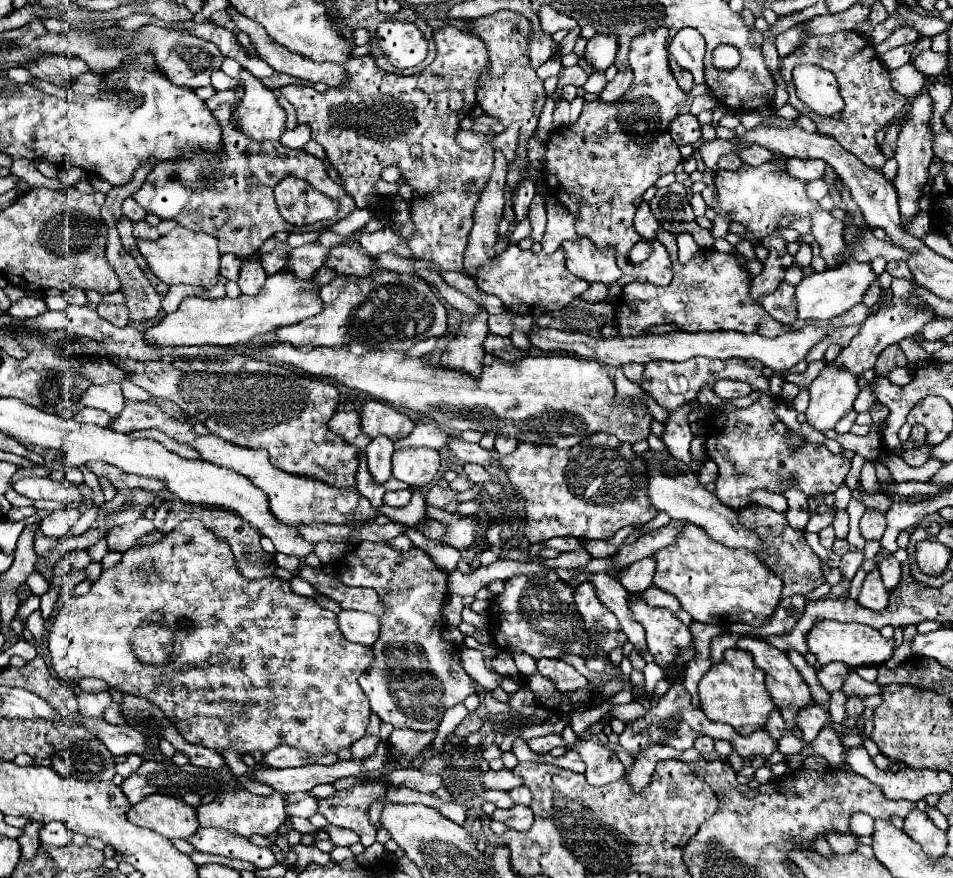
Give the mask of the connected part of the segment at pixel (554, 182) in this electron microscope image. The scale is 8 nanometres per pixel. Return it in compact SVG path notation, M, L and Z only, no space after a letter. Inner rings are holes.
M657 27L653 31L649 29L641 35L637 35L629 47L629 65L633 67L633 75L635 75L631 89L617 101L605 102L600 98L595 101L585 101L579 119L573 125L563 127L561 131L557 129L549 137L547 147L545 147L547 157L545 157L543 171L545 171L545 181L547 181L551 195L555 199L559 199L559 203L563 203L575 215L575 231L581 237L589 237L601 249L607 245L617 247L617 251L619 251L617 265L623 271L623 277L617 281L619 285L627 285L631 281L669 285L673 279L669 253L659 241L649 241L651 255L647 261L631 263L631 259L629 259L629 251L633 249L633 245L643 241L643 237L633 227L633 215L635 215L639 203L643 201L641 199L643 193L651 185L655 185L655 181L659 177L671 173L683 161L679 147L673 143L673 139L669 135L669 123L677 117L679 109L683 109L683 105L687 101L687 93L677 85L677 81L673 79L673 73L669 69L667 47L665 47L667 35L669 35L667 27Z

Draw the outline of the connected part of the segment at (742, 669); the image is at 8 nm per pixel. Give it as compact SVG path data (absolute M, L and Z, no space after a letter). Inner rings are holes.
M743 649L725 651L725 663L721 667L711 667L699 681L701 709L711 721L731 725L739 735L751 735L761 729L775 709L775 703L765 687L765 671L753 665L753 657Z

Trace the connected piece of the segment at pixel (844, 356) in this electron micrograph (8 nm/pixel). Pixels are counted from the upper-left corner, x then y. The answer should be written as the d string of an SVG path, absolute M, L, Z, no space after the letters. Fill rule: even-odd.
M893 278L891 283L891 289L895 299L893 299L893 305L887 307L887 309L879 309L875 315L867 317L867 321L861 325L861 331L857 337L853 337L851 345L845 347L841 351L841 355L833 361L833 365L839 365L839 367L845 367L847 371L853 371L855 375L861 375L865 369L873 369L875 367L875 361L877 361L877 355L893 345L893 343L899 343L901 339L909 337L909 335L915 335L935 313L925 307L925 309L919 309L923 303L913 295L915 291L915 281L905 280L899 278ZM919 305L919 307L917 307Z

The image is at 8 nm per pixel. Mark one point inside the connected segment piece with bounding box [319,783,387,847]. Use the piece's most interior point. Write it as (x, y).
(346, 808)

